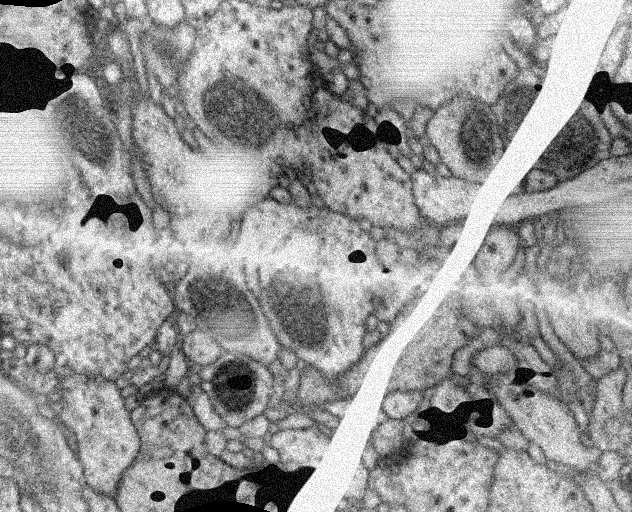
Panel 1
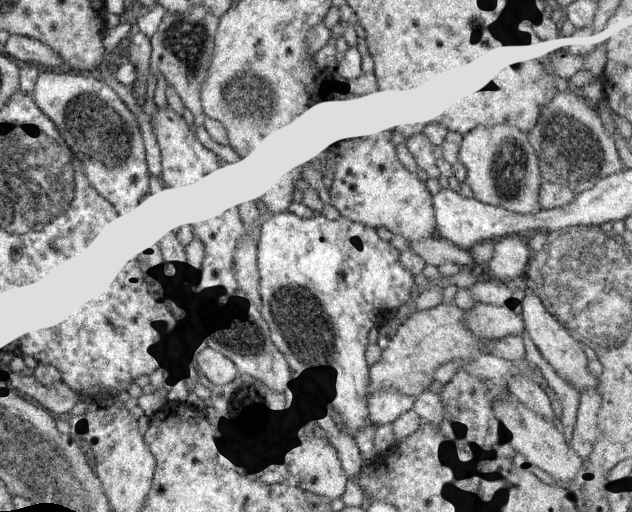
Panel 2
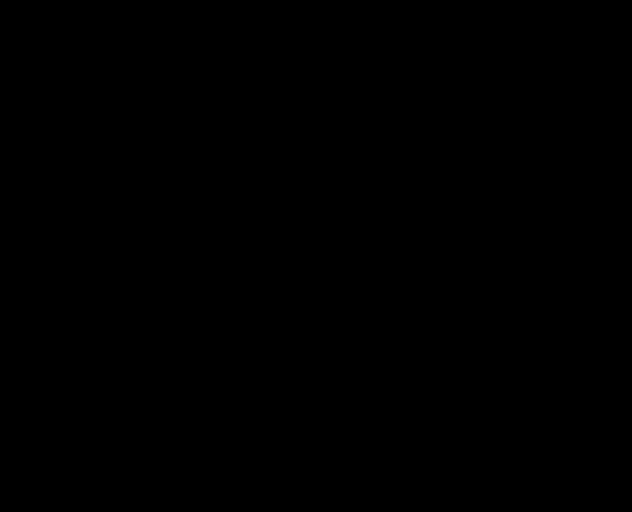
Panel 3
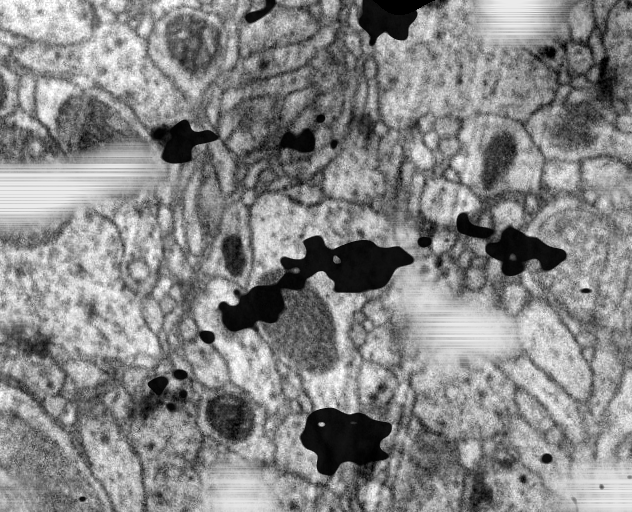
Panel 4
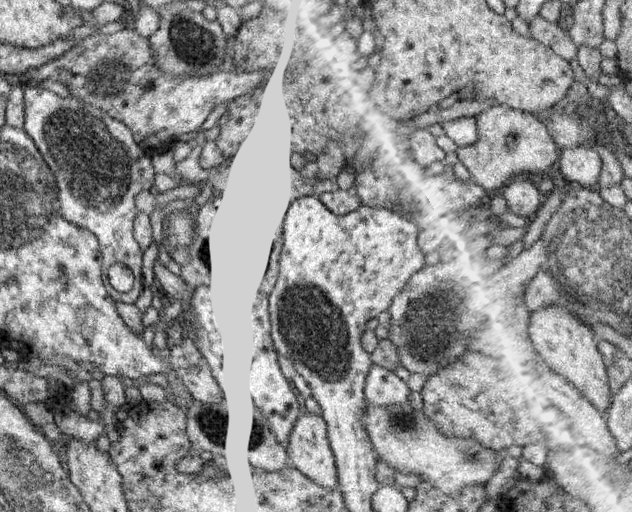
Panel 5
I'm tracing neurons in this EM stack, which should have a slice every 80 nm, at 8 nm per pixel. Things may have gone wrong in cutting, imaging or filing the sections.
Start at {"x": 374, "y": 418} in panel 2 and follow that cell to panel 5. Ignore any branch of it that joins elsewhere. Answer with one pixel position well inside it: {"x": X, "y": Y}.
{"x": 382, "y": 387}

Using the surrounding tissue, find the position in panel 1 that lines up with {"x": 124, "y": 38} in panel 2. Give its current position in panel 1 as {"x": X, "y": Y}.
{"x": 107, "y": 36}

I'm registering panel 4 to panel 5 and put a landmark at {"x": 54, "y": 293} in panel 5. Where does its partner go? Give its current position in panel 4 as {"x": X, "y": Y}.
{"x": 67, "y": 285}

